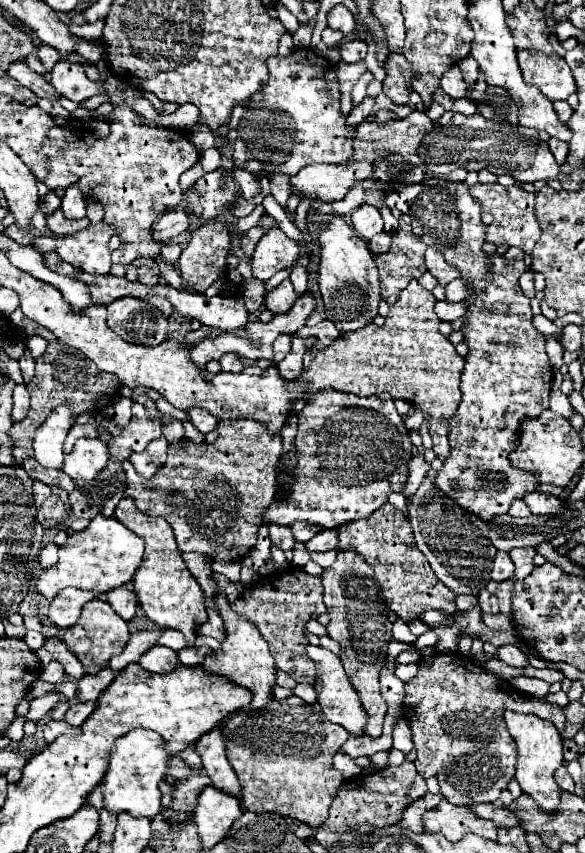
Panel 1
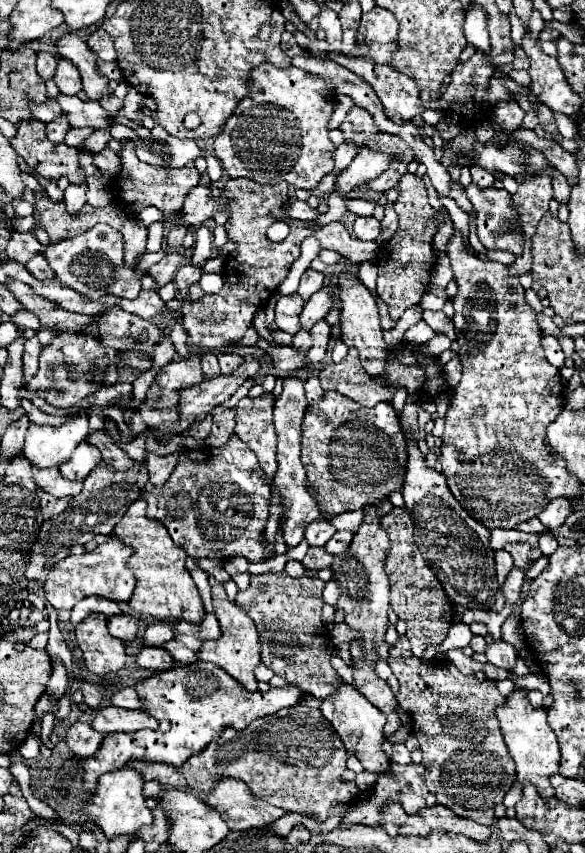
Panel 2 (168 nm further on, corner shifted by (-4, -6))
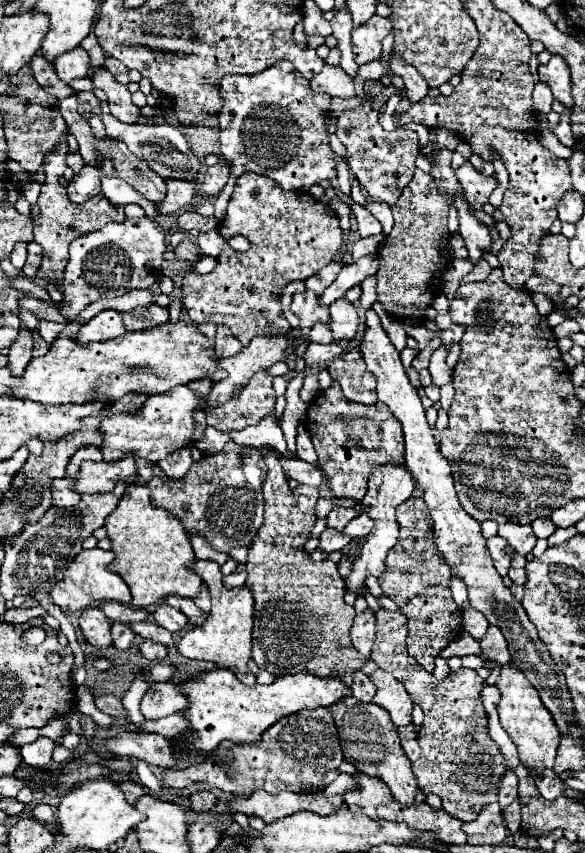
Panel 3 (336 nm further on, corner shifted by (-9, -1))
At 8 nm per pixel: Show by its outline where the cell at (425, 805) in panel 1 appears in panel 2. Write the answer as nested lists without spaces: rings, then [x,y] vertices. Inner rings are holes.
[[[385,803],[383,805],[383,817],[379,819],[379,825],[387,835],[397,835],[399,825],[403,825],[409,819],[409,815],[403,811],[399,803]]]

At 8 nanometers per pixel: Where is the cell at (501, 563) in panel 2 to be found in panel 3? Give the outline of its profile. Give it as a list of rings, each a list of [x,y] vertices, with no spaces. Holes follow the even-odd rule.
[[[500,536],[490,538],[490,540],[486,542],[486,546],[488,546],[488,550],[490,550],[490,556],[492,556],[492,560],[494,560],[494,566],[496,566],[498,574],[500,574],[500,576],[506,576],[506,574],[508,574],[508,568],[510,568],[510,558],[512,558],[514,550],[512,550],[510,544],[508,544],[504,538],[500,538]]]

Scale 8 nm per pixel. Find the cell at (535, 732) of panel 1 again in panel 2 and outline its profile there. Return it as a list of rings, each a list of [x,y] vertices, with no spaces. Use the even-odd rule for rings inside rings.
[[[517,689],[507,697],[503,707],[495,709],[495,715],[499,719],[501,733],[503,733],[507,749],[509,749],[509,755],[513,757],[513,761],[517,765],[517,781],[533,783],[545,801],[551,799],[553,787],[551,787],[549,779],[551,779],[551,775],[555,775],[559,771],[559,747],[557,747],[553,729],[547,725],[547,711],[533,707],[527,699],[527,693],[523,689]]]

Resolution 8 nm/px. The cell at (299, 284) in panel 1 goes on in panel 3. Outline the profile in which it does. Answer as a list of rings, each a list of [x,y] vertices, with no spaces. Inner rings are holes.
[[[338,260],[338,262],[332,262],[332,264],[328,264],[326,268],[322,268],[320,272],[316,272],[314,276],[310,276],[304,284],[306,284],[306,290],[312,290],[314,294],[322,294],[324,292],[324,288],[330,284],[330,282],[334,282],[334,278],[338,276],[338,272],[340,272],[340,268],[344,266],[344,260]]]

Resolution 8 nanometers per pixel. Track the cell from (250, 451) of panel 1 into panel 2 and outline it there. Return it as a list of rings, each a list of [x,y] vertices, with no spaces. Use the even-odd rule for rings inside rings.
[[[233,435],[223,447],[217,449],[197,449],[197,451],[183,451],[173,475],[163,487],[147,485],[143,489],[143,497],[147,499],[147,515],[149,519],[161,521],[173,543],[185,549],[189,557],[201,559],[219,559],[227,561],[231,557],[245,557],[247,561],[263,561],[263,543],[261,535],[269,517],[269,499],[271,499],[271,485],[265,483],[265,475],[261,475],[261,467],[257,463],[255,453],[245,447],[245,443]]]

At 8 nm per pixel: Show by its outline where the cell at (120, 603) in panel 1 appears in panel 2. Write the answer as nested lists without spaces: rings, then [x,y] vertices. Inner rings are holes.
[[[121,615],[121,617],[117,617],[117,619],[109,619],[107,627],[109,627],[109,633],[111,633],[113,637],[121,639],[123,643],[135,641],[137,629],[139,629],[139,627],[137,627],[137,619],[135,619],[135,617],[127,617],[127,615]]]

